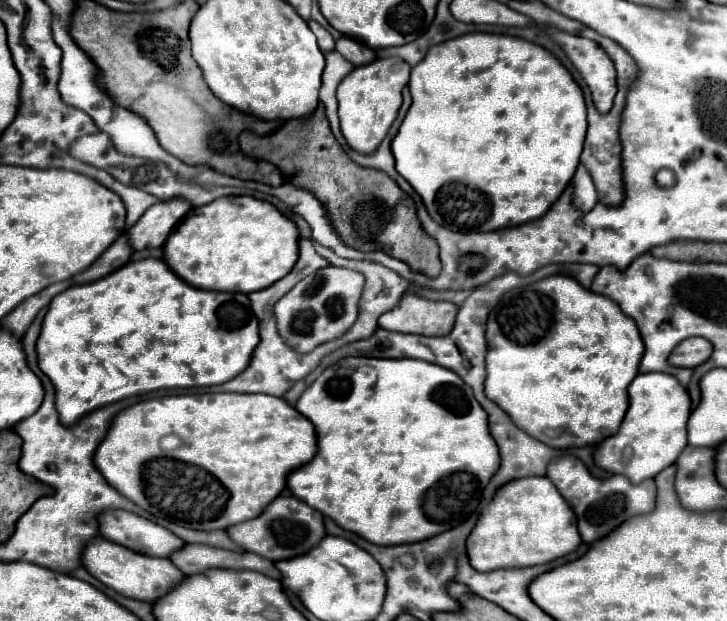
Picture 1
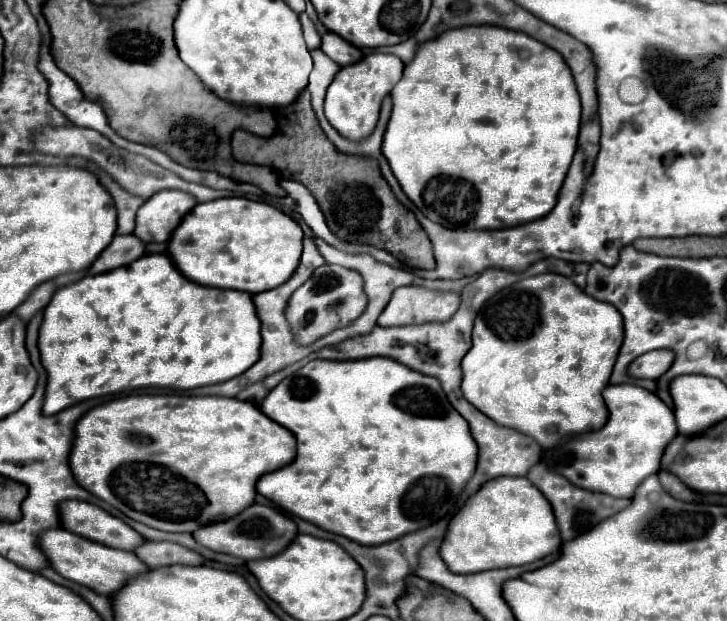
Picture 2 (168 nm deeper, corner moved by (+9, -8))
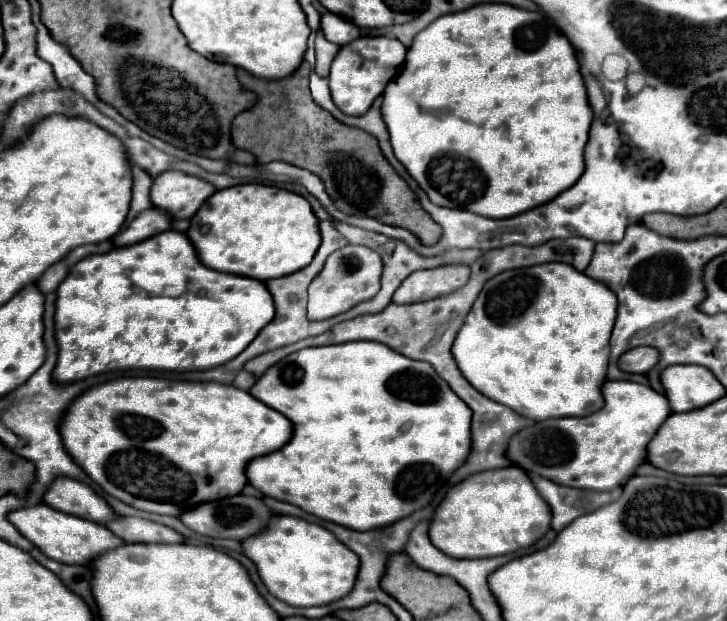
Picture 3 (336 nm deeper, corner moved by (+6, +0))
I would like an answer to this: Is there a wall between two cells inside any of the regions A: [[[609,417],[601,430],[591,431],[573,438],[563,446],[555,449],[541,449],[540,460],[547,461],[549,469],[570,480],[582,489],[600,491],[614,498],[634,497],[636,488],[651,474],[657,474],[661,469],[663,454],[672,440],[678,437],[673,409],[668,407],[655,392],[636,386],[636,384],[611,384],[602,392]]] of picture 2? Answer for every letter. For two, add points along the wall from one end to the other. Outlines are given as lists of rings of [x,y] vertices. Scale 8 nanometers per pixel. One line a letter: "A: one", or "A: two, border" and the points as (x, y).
A: one

